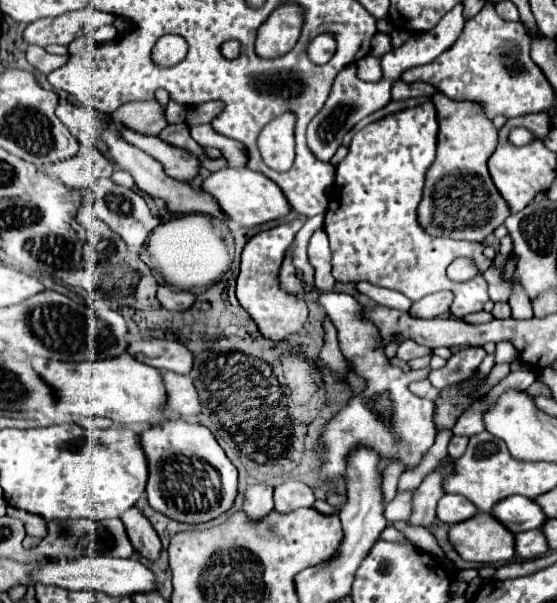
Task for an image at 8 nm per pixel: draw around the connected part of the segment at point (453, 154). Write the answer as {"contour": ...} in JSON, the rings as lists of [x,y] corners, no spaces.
{"contour":[[[438,92],[432,102],[438,110],[440,132],[436,160],[426,172],[424,198],[418,206],[418,222],[432,236],[482,242],[510,214],[486,168],[486,160],[496,148],[498,130],[490,120],[486,120],[486,114],[474,102],[450,100],[442,92]]]}

